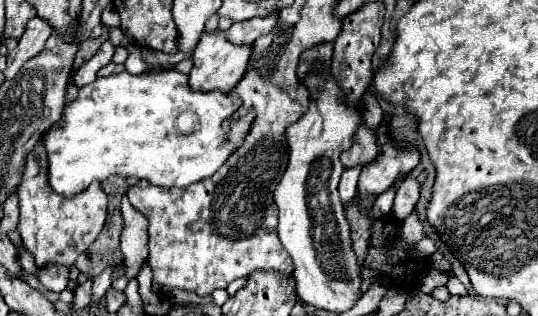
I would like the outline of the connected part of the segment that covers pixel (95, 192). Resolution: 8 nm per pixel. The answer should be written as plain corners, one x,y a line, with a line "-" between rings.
41,143
27,155
27,165
23,171
23,181
17,189
21,219
17,231
23,239
23,245
33,255
37,267
45,265
63,265
71,267
75,259
87,251
87,247
97,239
107,217
107,197
101,191
99,183
93,183
87,191
67,199
51,191
47,183
47,155

